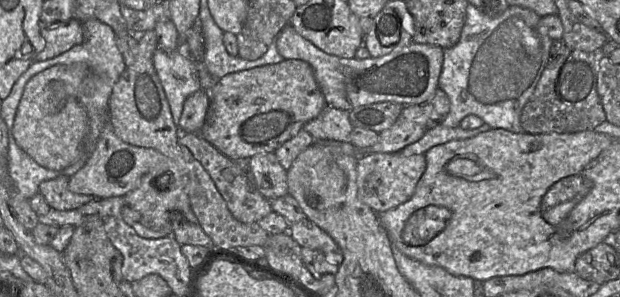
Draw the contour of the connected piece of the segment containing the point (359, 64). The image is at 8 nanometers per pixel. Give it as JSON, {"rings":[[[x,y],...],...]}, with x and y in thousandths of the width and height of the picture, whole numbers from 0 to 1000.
{"rings":[[[468,81],[452,104],[445,125],[445,152],[458,199],[498,212],[527,354],[561,377],[581,357],[621,340],[650,357],[684,354],[708,296],[708,259],[716,212],[715,162],[671,141],[616,192],[552,195],[519,172],[487,125]]]}

